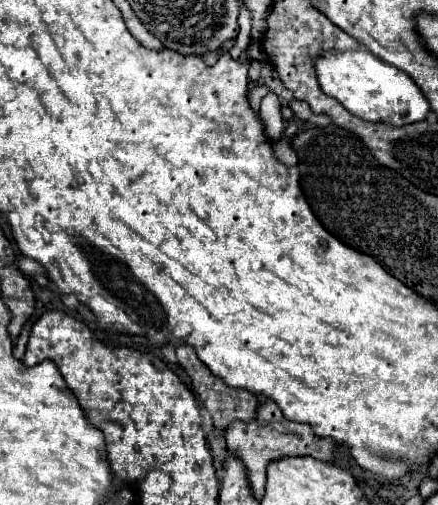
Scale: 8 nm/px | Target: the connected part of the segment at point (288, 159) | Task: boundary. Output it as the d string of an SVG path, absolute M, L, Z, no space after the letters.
M285 139L275 141L275 143L273 143L273 153L275 153L275 157L277 157L283 165L297 165L297 155L295 155L295 151L291 149L289 141L285 141Z

